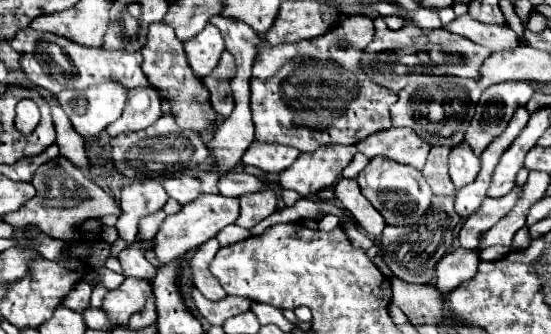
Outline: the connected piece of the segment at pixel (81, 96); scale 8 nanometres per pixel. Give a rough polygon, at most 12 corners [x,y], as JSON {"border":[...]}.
{"border":[[117,82],[55,96],[73,128],[99,136],[121,116]]}

